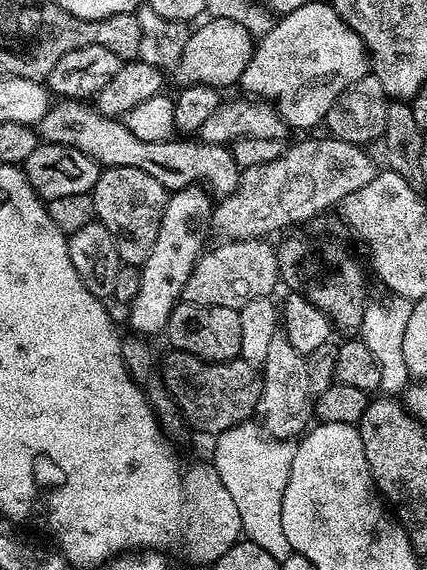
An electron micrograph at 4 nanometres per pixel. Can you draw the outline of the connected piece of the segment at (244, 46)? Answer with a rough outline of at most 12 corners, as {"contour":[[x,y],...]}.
{"contour":[[222,16],[194,27],[180,83],[226,90],[240,81],[254,37]]}

